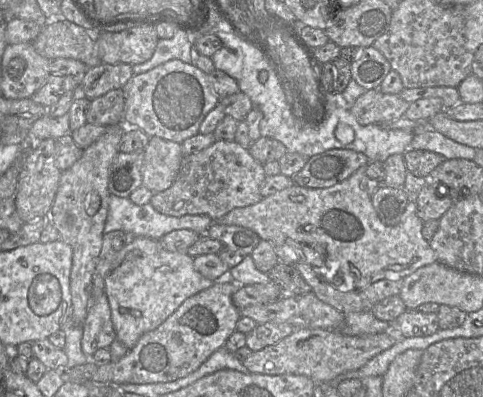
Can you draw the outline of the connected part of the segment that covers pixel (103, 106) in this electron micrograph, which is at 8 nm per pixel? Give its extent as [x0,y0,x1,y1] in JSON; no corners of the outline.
[87,89,125,126]

